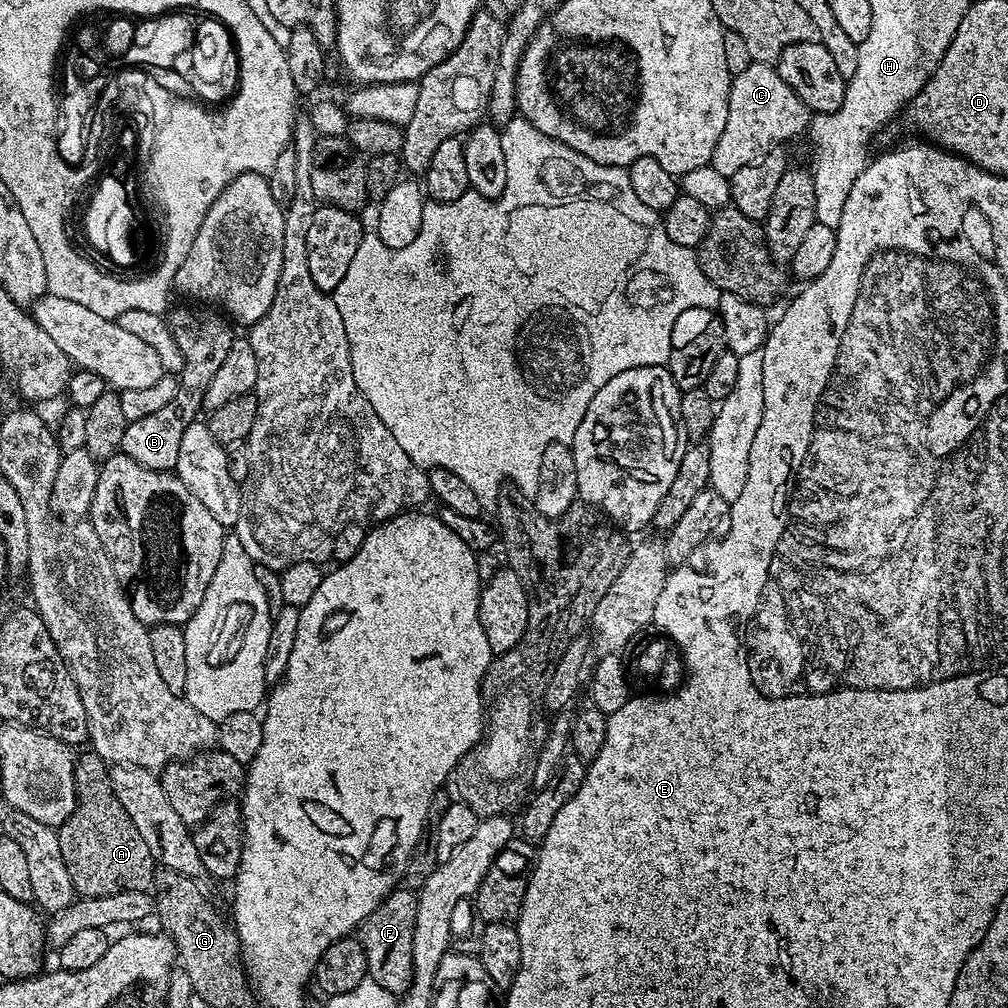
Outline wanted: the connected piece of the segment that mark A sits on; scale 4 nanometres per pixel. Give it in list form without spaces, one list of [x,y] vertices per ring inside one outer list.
[[[88,772],[85,776],[83,773],[77,779],[76,805],[70,818],[66,818],[66,822],[60,825],[57,836],[61,846],[62,860],[69,870],[69,878],[72,879],[77,893],[85,897],[117,896],[119,892],[147,892],[153,887],[154,877],[158,872],[157,861],[154,859],[150,846],[146,846],[146,838],[138,834],[138,826],[134,826],[130,814],[122,810],[122,802],[118,802],[114,794],[111,779],[104,777],[103,780],[96,772]]]

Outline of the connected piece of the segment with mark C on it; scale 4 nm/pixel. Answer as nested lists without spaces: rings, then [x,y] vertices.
[[[753,62],[742,70],[742,74],[732,77],[730,98],[726,110],[726,130],[714,146],[711,166],[718,174],[731,178],[742,170],[742,166],[753,164],[773,148],[783,145],[783,140],[792,140],[803,133],[812,122],[813,113],[794,94],[792,87],[776,72],[772,64]]]

